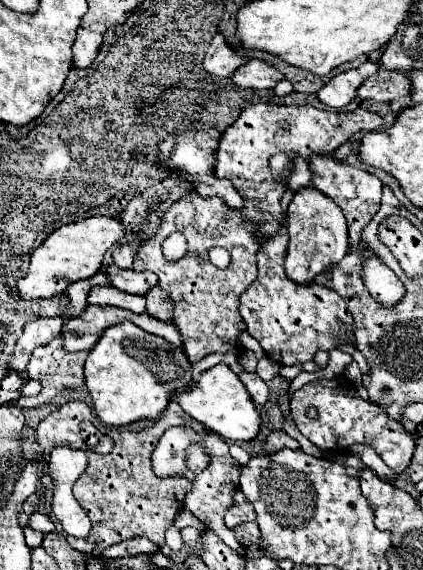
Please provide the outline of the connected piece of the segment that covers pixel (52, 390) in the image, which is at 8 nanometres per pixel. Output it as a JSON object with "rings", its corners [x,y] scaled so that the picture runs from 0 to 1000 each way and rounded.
{"rings":[[[139,591],[111,605],[87,609],[64,637],[64,658],[97,668],[102,682],[73,700],[45,700],[40,711],[50,718],[92,714],[102,707],[116,707],[149,682],[182,682],[196,675],[196,637],[206,630],[206,619],[210,616],[158,619]]]}

